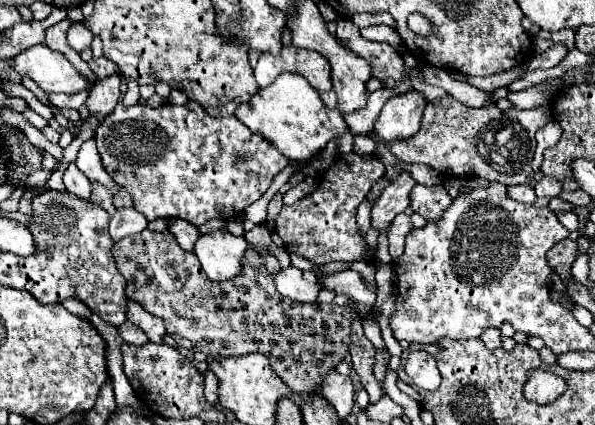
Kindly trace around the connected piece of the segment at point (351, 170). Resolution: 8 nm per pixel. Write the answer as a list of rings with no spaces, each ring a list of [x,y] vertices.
[[[339,155],[311,195],[295,201],[289,207],[281,207],[279,215],[275,217],[275,233],[283,239],[283,247],[309,259],[313,265],[327,265],[333,261],[363,261],[369,253],[369,247],[365,237],[359,235],[355,213],[375,181],[383,175],[385,165],[375,155]]]

